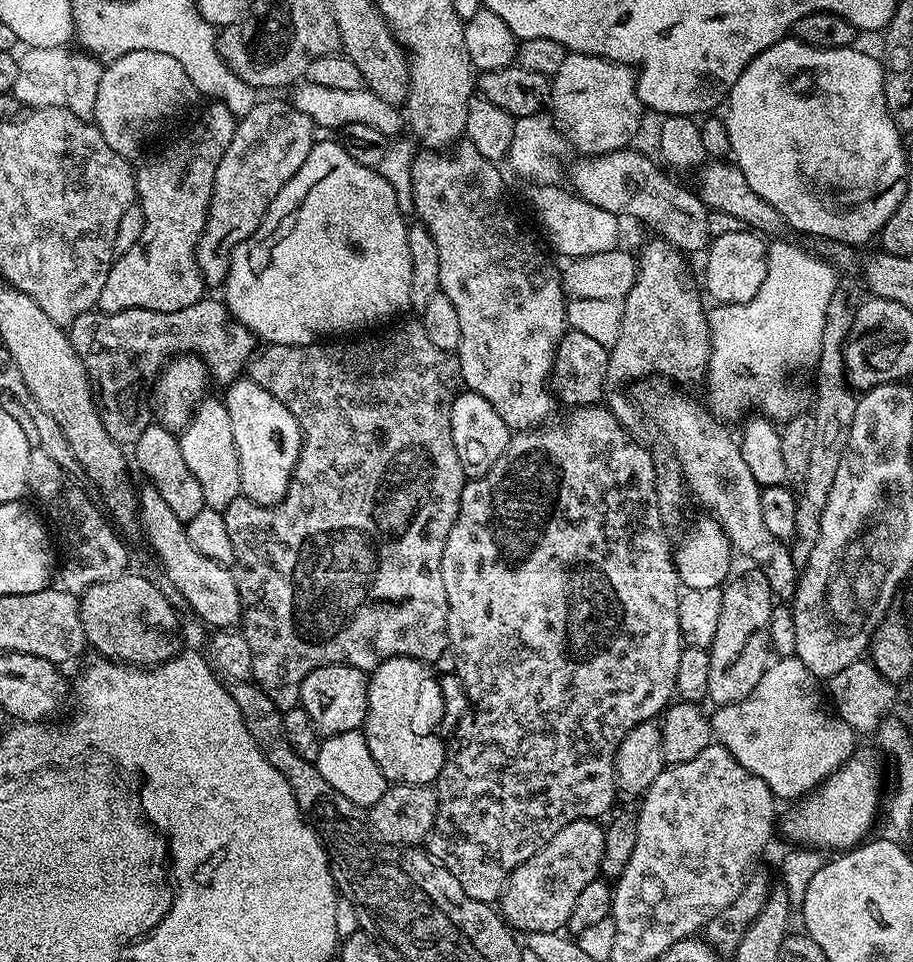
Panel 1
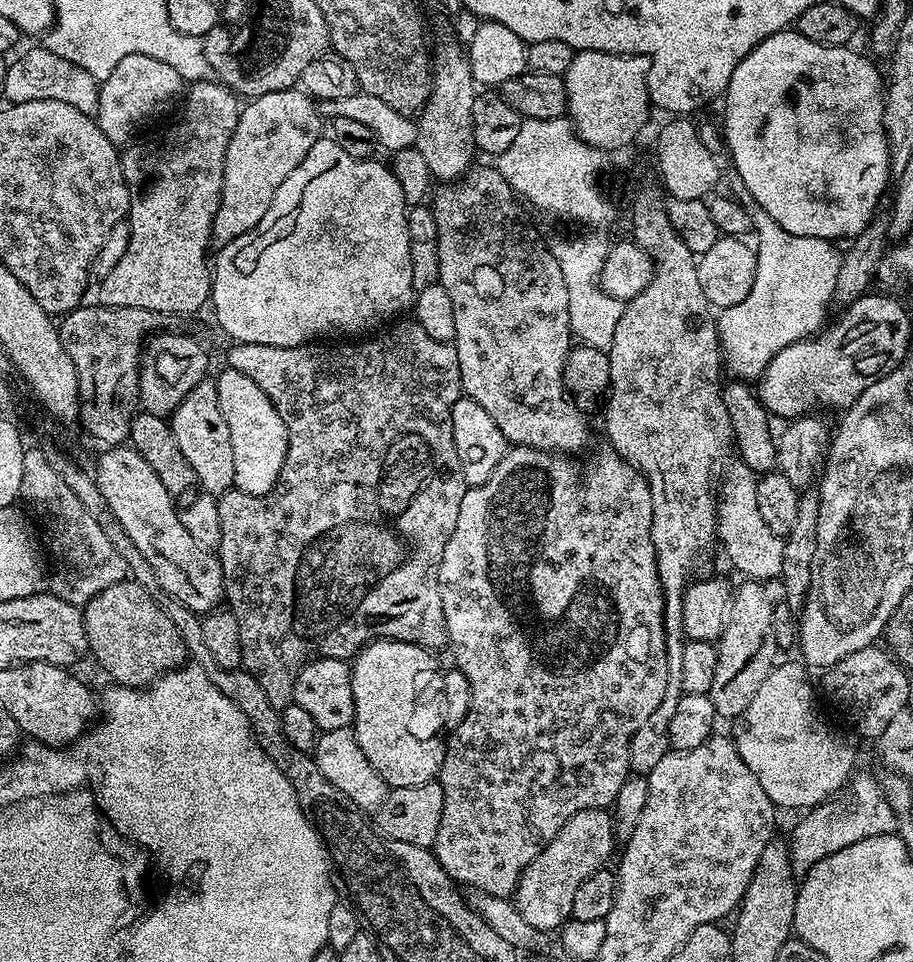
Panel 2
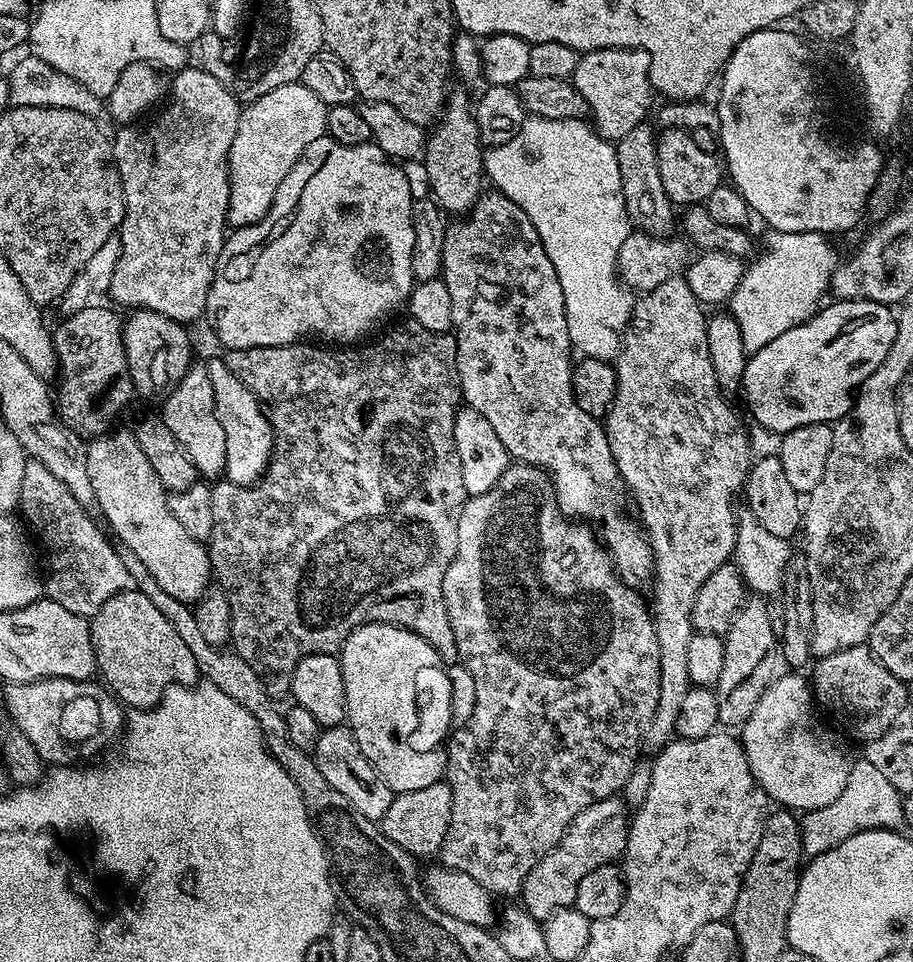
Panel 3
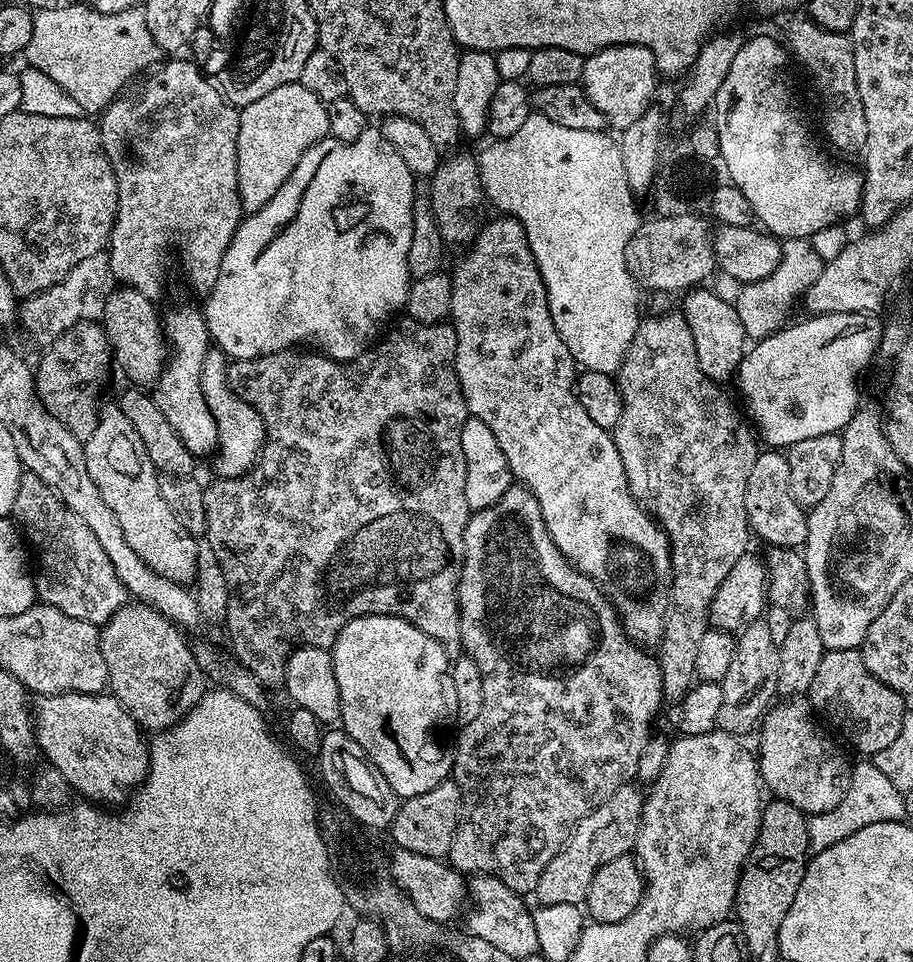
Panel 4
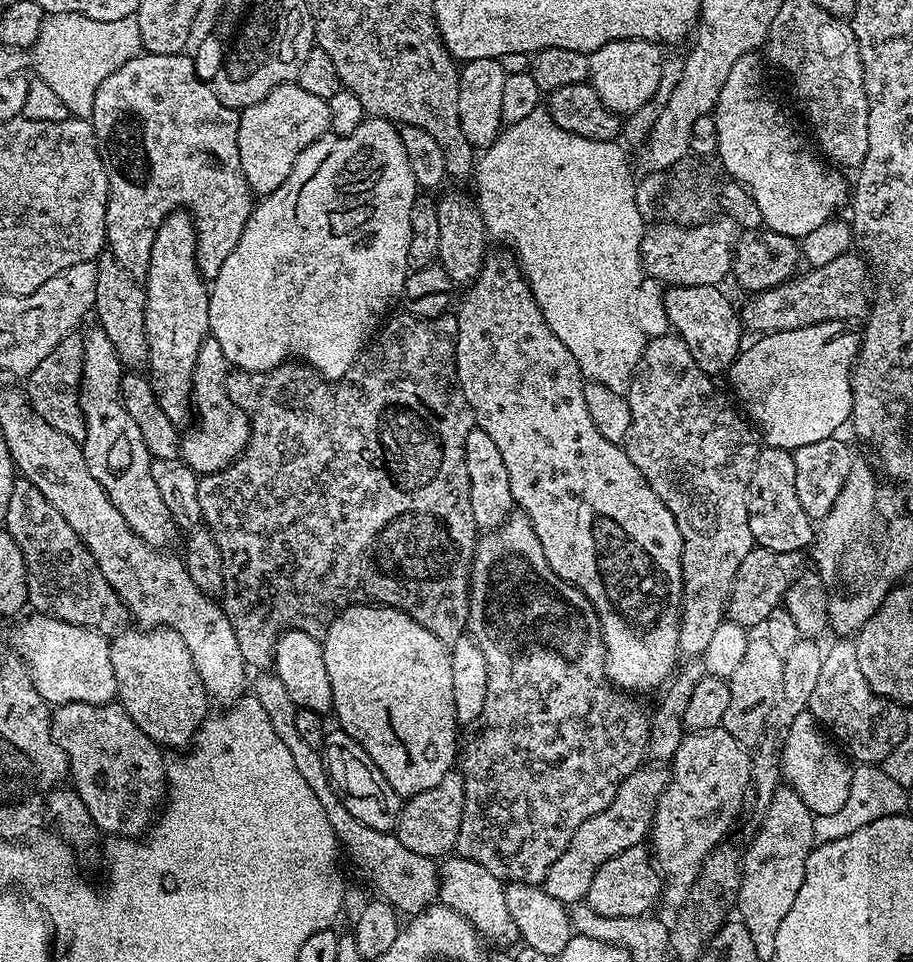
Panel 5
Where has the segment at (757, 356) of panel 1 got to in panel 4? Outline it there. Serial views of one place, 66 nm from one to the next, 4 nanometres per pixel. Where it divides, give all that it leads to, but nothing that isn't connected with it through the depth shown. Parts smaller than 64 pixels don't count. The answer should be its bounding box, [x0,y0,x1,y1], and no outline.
[734,239,825,341]

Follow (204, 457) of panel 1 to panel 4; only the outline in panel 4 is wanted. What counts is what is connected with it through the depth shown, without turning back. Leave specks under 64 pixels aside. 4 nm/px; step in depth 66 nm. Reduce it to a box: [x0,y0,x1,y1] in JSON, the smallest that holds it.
[151,304,218,458]

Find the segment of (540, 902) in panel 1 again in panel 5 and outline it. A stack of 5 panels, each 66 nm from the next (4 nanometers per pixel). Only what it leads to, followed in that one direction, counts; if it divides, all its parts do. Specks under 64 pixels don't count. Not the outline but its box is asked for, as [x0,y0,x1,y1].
[542,766,669,906]

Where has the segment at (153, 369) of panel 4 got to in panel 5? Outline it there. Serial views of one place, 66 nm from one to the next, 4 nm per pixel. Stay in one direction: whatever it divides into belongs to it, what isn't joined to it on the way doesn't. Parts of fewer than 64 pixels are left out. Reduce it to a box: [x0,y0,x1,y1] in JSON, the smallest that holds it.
[94,254,148,370]

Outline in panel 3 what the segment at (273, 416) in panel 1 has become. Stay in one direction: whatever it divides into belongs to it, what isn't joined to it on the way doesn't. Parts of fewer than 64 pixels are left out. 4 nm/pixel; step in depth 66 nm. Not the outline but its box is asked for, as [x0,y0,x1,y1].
[207,359,272,484]

